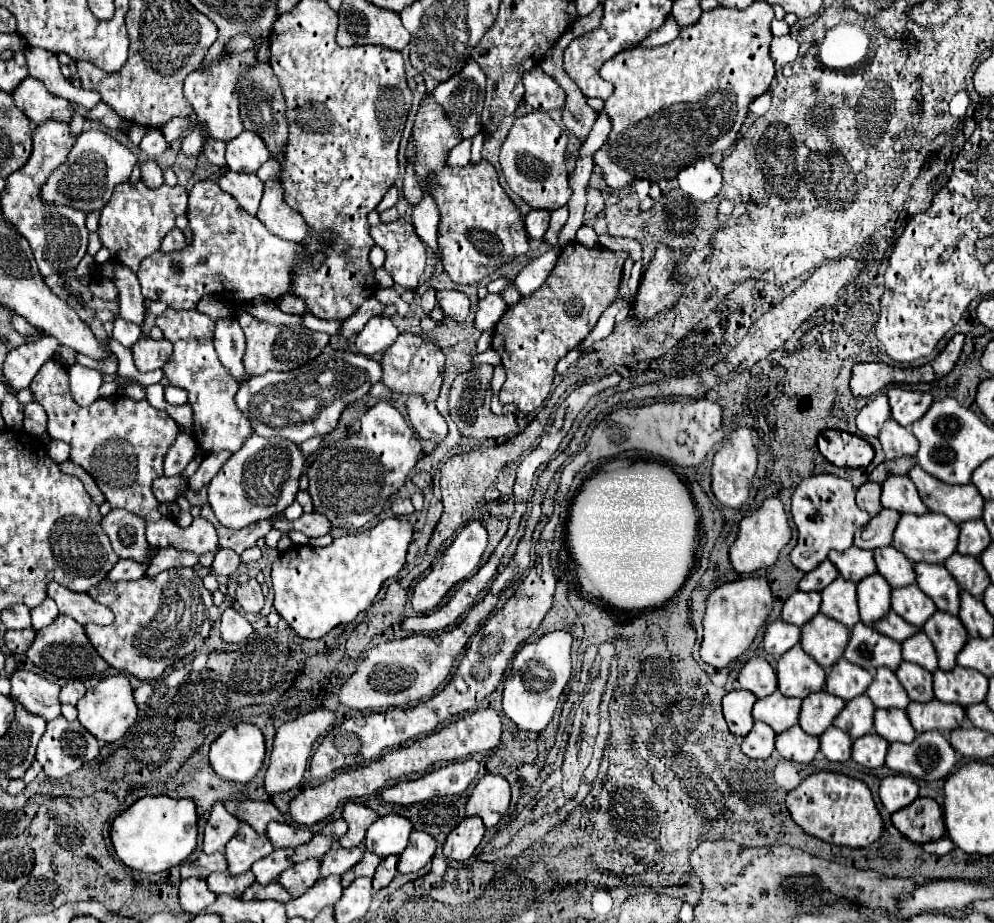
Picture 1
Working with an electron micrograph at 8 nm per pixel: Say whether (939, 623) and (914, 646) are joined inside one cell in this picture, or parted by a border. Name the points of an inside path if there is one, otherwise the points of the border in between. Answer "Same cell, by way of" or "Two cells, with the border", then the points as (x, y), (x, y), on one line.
Two cells, with the border (922, 629), (923, 633), (925, 633), (925, 635), (929, 637), (931, 643), (934, 645), (936, 656), (938, 659), (938, 668)

